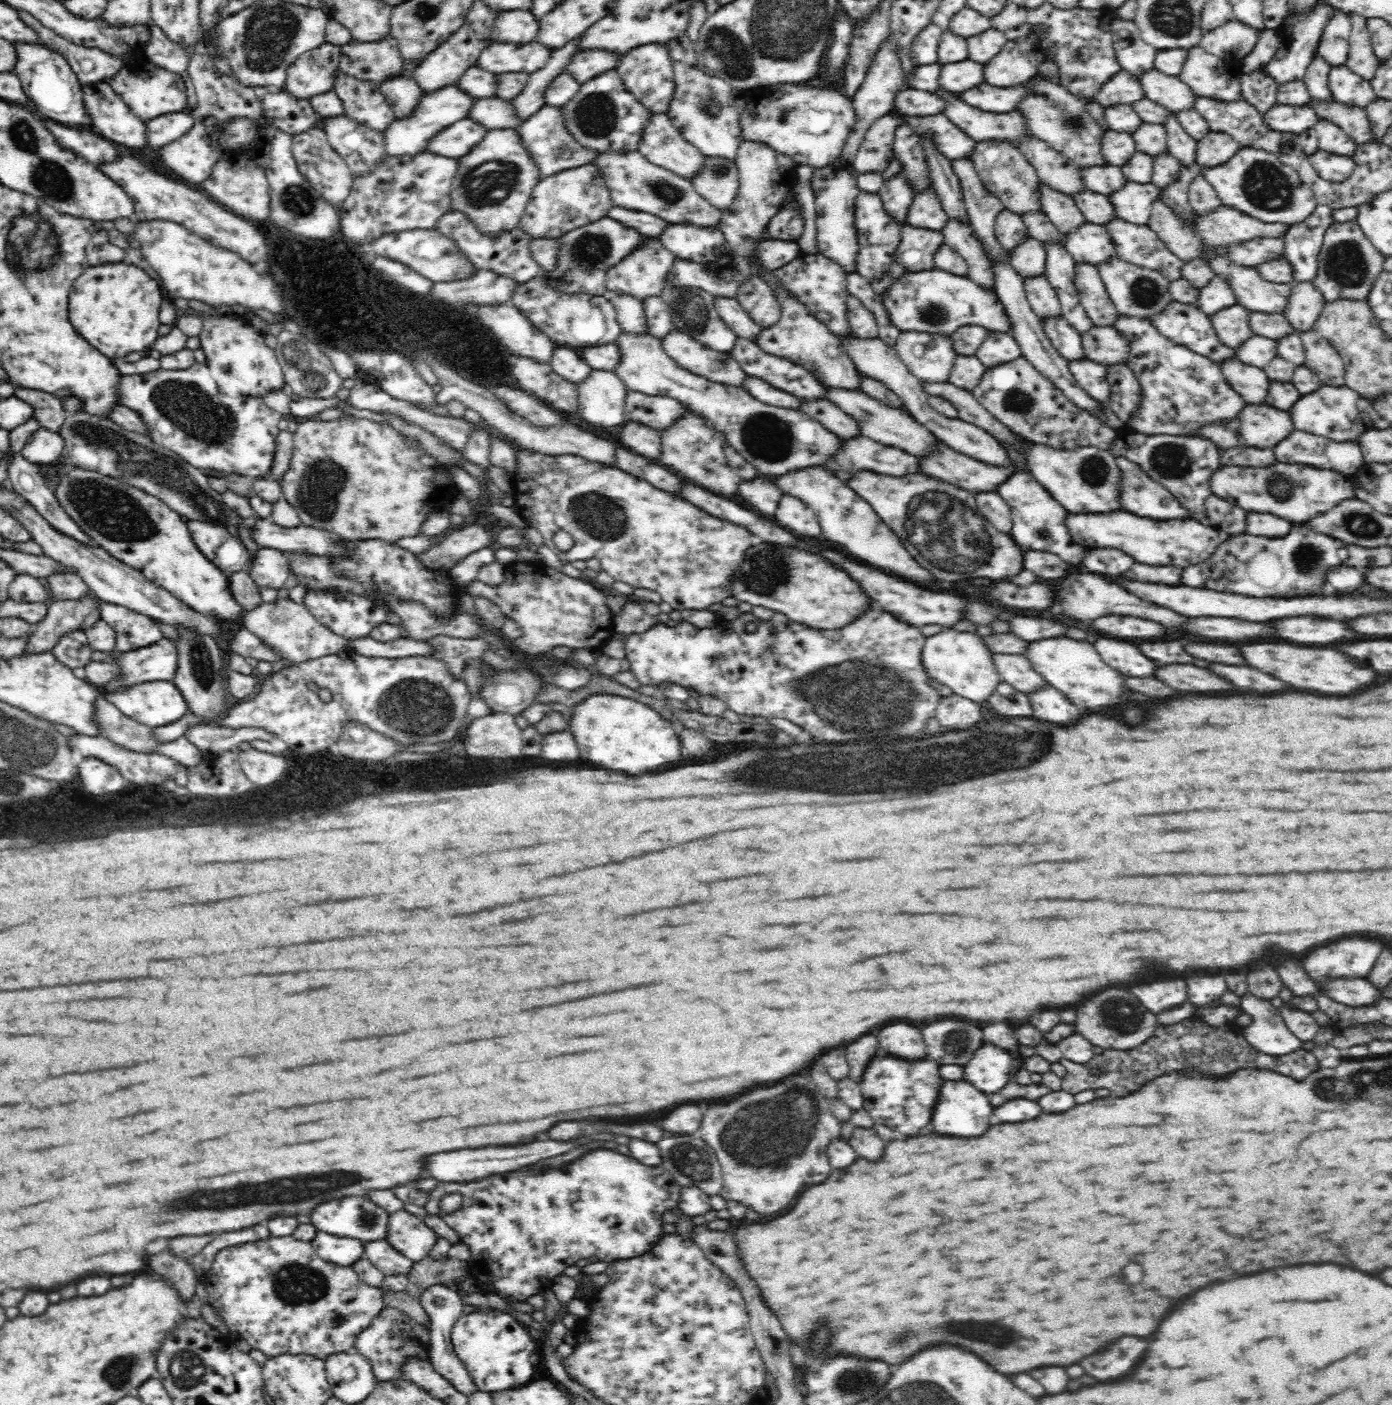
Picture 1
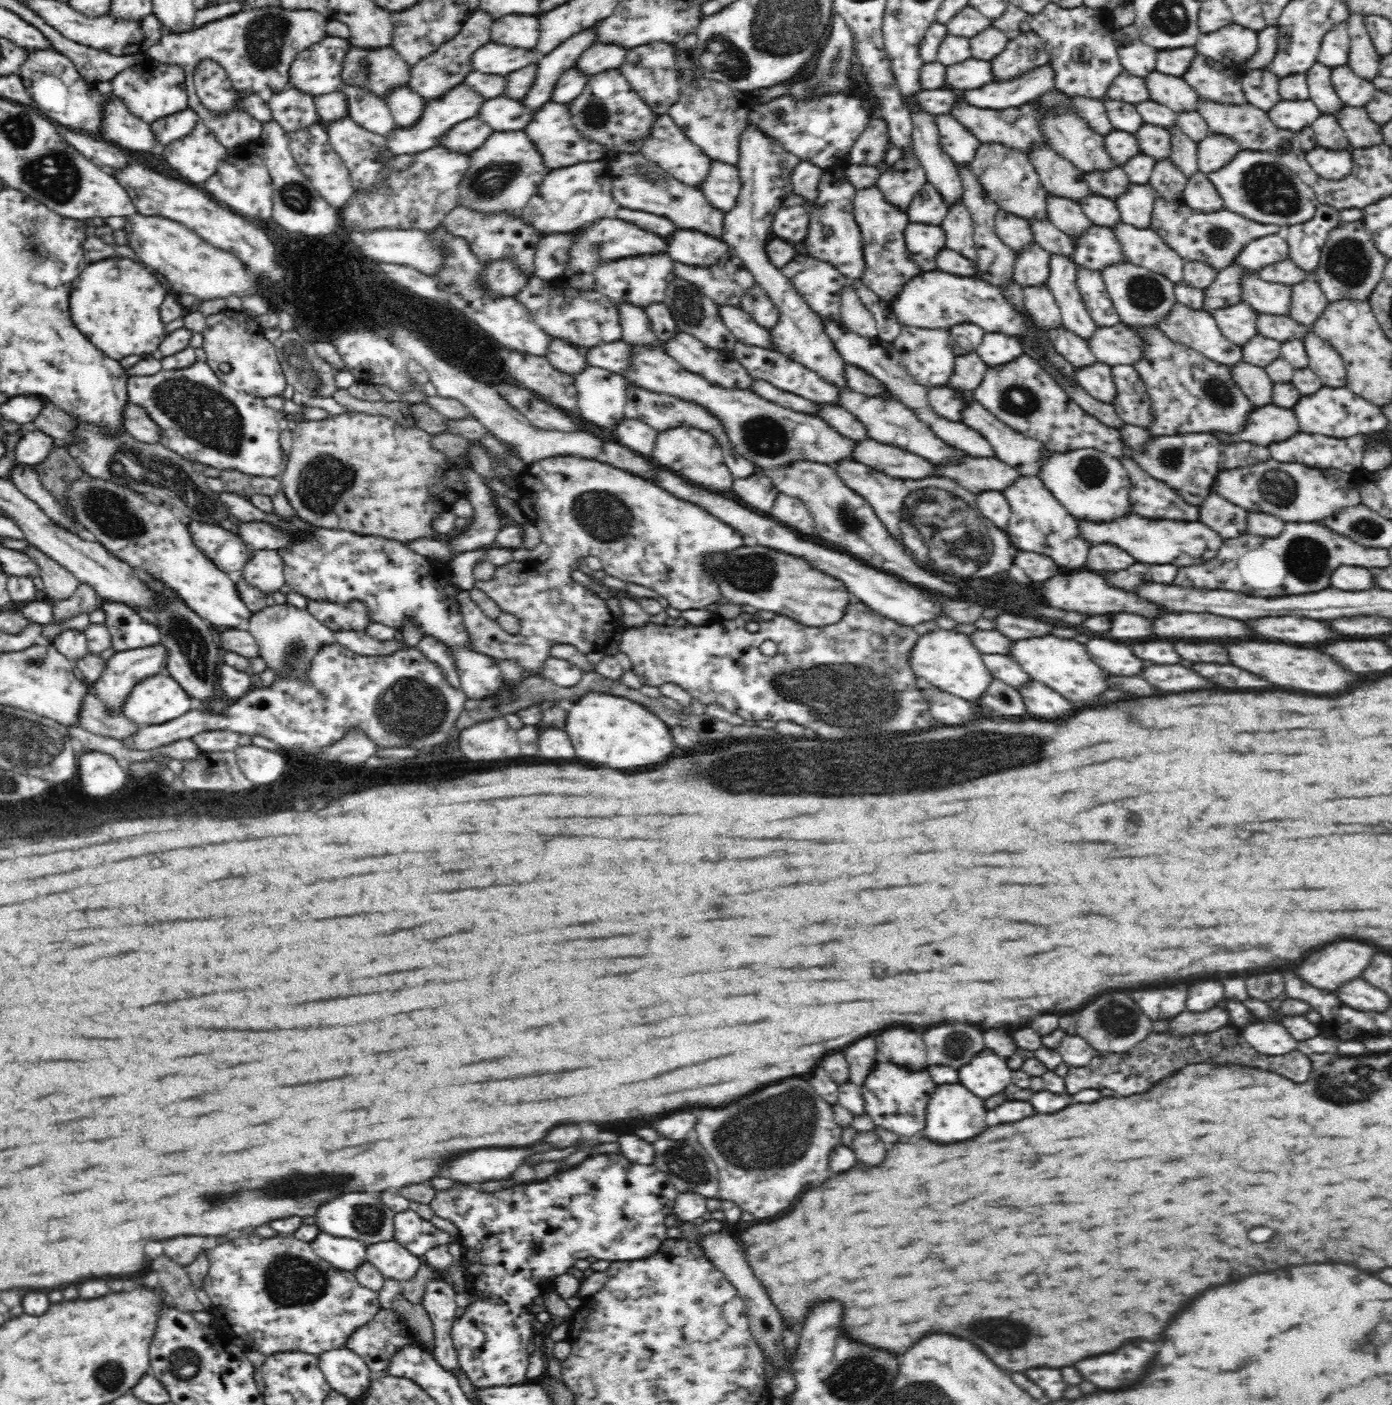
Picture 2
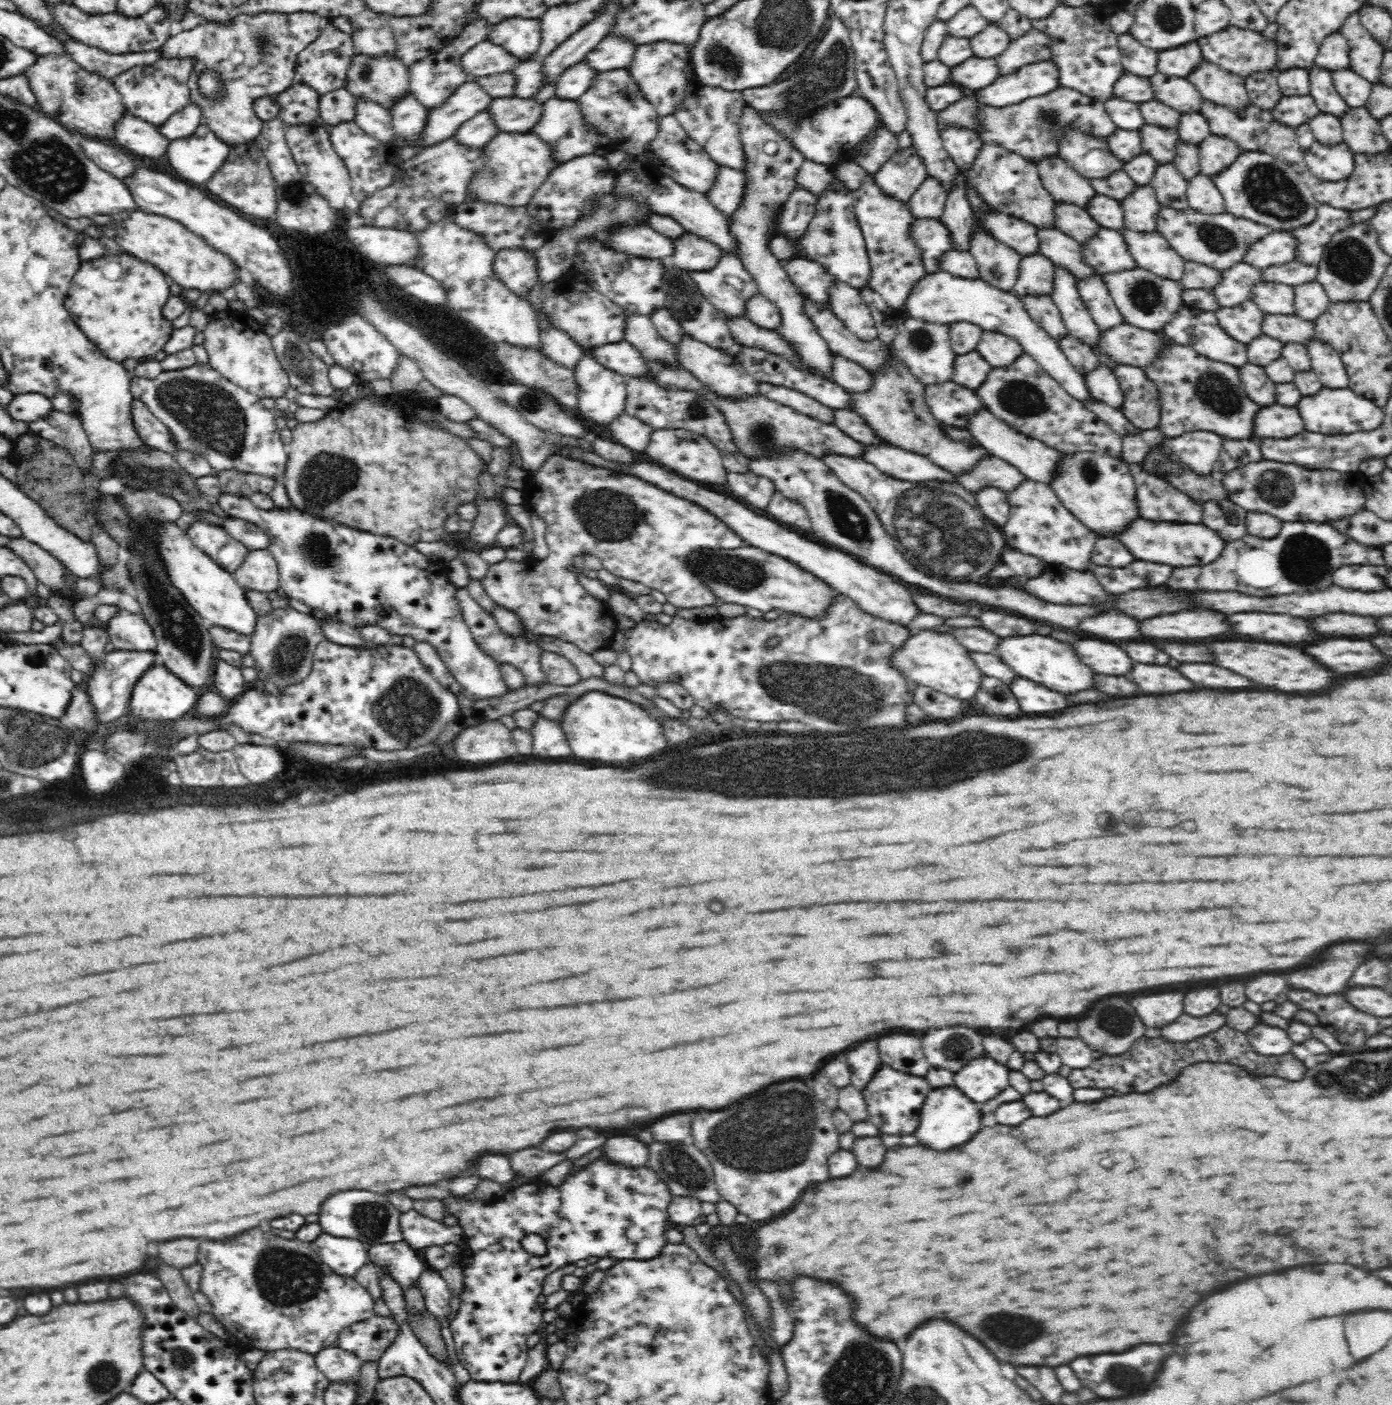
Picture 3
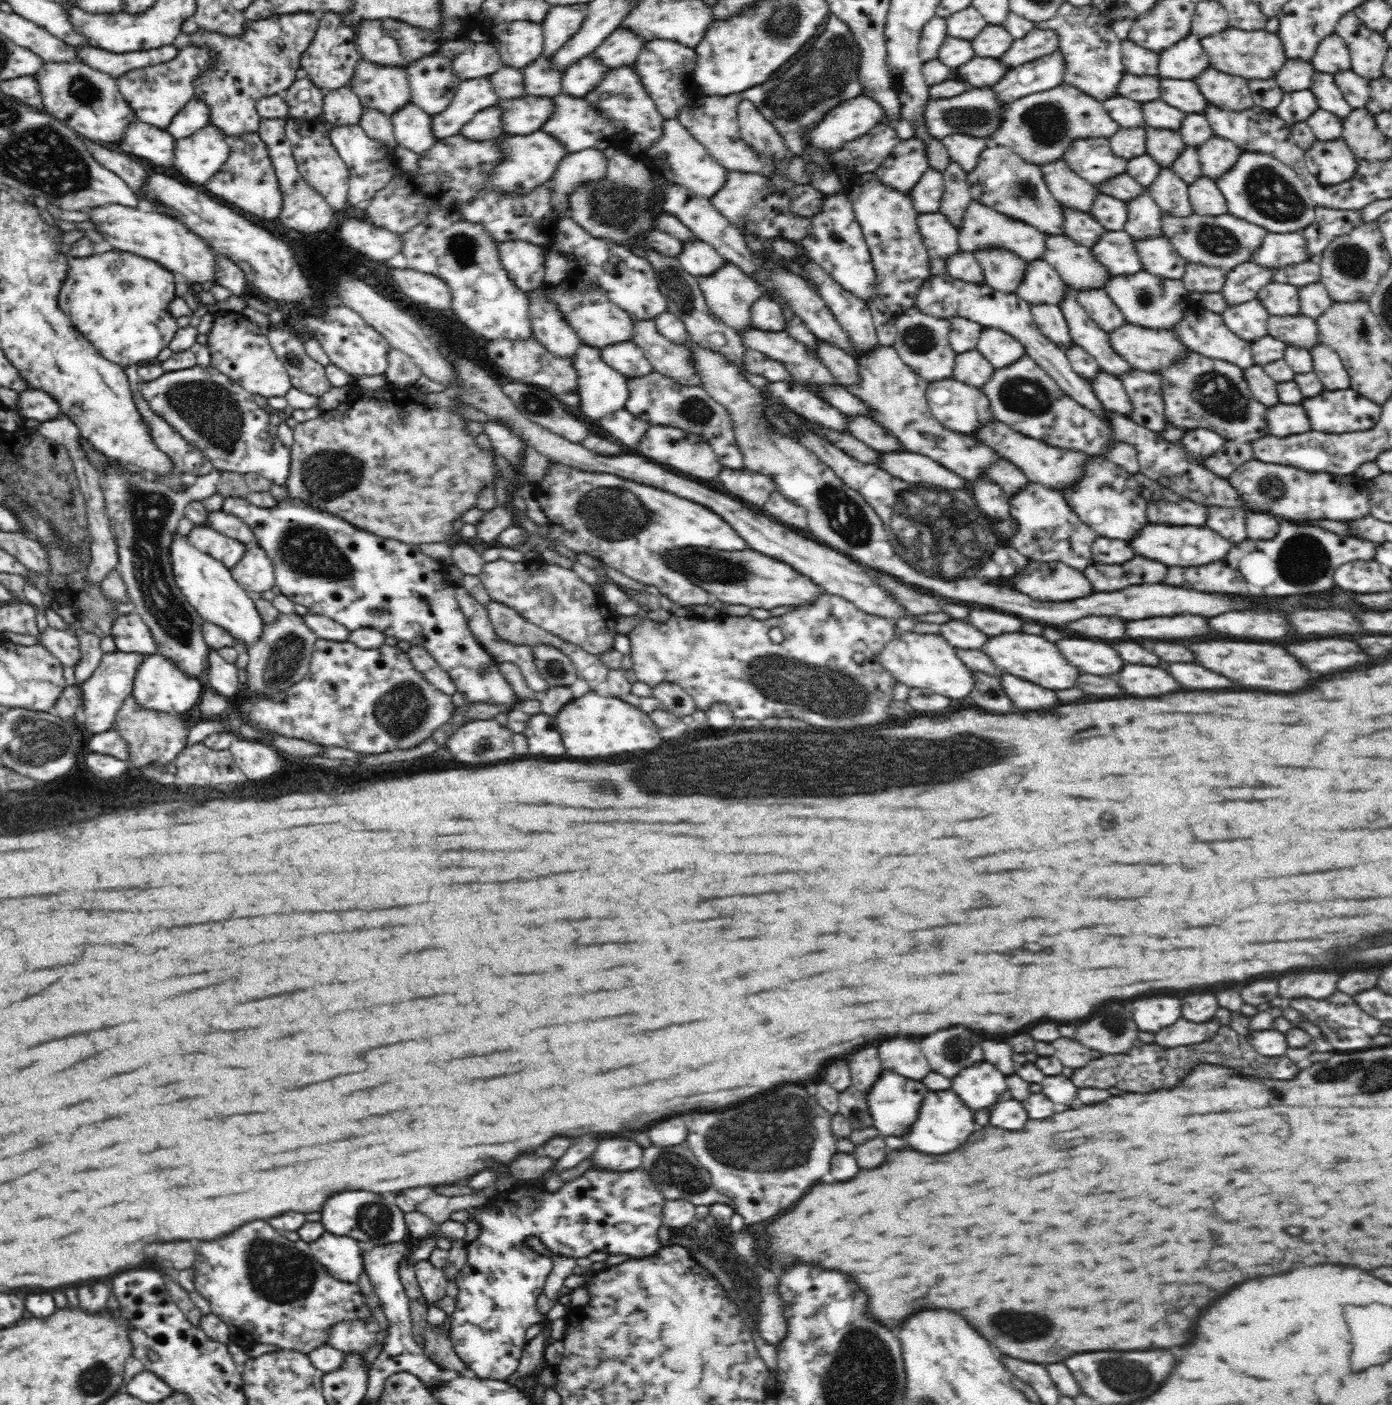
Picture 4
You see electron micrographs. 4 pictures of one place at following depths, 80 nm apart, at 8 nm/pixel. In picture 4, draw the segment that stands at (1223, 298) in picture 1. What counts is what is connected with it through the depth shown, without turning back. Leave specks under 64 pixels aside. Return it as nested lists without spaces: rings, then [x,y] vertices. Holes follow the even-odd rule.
[[[1252,261],[1236,266],[1226,274],[1222,294],[1231,305],[1257,299],[1259,292],[1274,282],[1274,269]]]

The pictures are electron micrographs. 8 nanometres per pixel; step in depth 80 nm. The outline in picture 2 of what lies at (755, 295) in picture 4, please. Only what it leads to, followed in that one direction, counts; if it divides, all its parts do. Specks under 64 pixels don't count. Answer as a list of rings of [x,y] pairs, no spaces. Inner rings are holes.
[[[679,262],[673,266],[673,274],[695,284],[703,295],[712,299],[720,307],[741,309],[742,298],[755,286],[755,278],[746,268],[740,274],[736,270],[730,275],[720,266],[694,268]]]

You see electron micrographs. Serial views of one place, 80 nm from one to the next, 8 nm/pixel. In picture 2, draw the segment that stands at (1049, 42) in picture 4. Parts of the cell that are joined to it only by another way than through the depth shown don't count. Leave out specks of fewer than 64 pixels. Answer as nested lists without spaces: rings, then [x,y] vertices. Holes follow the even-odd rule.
[[[1030,30],[1009,40],[1006,48],[991,60],[995,80],[1006,80],[1032,67],[1046,65],[1049,62],[1049,50],[1038,33]]]

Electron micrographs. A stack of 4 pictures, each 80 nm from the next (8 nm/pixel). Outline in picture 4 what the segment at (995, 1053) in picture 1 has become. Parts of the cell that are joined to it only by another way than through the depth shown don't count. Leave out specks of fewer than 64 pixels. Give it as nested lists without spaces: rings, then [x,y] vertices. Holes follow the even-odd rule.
[[[988,1062],[962,1070],[958,1078],[952,1078],[952,1092],[968,1106],[972,1112],[990,1108],[1006,1090],[1004,1076]]]

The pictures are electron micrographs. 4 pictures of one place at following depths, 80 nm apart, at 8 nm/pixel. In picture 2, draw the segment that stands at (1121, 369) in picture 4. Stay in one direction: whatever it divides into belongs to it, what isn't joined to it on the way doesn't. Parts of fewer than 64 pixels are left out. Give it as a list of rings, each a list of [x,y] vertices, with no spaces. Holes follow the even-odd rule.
[[[1052,254],[1047,287],[1061,311],[1063,328],[1088,341],[1099,326],[1092,320],[1078,290],[1077,266],[1067,258]]]

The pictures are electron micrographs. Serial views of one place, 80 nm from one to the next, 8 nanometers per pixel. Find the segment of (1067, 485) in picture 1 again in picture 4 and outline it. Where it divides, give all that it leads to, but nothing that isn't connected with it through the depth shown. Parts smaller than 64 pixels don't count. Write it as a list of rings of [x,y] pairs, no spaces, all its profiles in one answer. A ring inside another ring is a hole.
[[[1101,455],[1088,458],[1084,473],[1086,476],[1078,486],[1061,491],[1069,499],[1070,506],[1073,506],[1078,517],[1090,524],[1099,536],[1132,542],[1142,532],[1142,528],[1150,524],[1146,516],[1148,500],[1142,495],[1140,481],[1135,475],[1128,474],[1123,468],[1101,458]]]

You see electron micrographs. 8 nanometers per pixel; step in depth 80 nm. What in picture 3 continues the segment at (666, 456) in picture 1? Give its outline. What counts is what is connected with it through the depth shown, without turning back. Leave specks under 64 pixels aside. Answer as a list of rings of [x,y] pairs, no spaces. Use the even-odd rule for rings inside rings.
[[[653,429],[650,433],[650,442],[646,446],[646,456],[650,456],[658,464],[664,464],[692,480],[700,480],[700,482],[708,482],[708,484],[722,484],[722,478],[726,476],[718,449],[704,435],[689,430]],[[670,462],[676,462],[676,464],[670,464]]]

